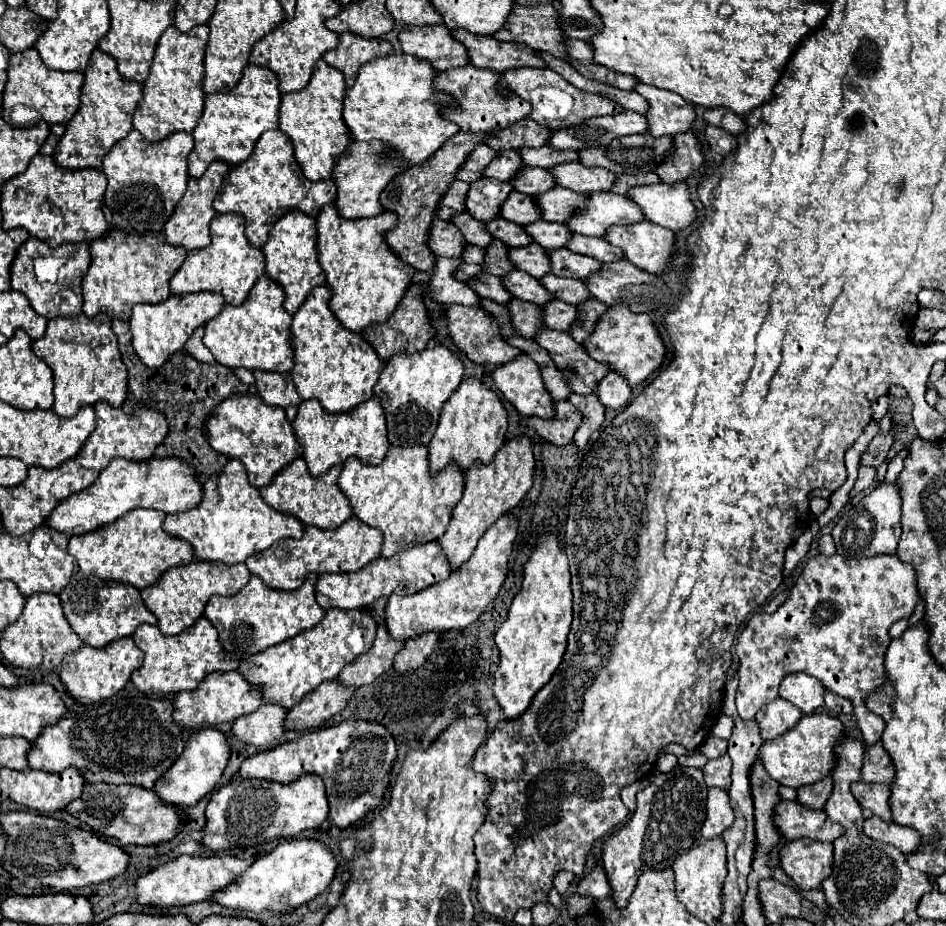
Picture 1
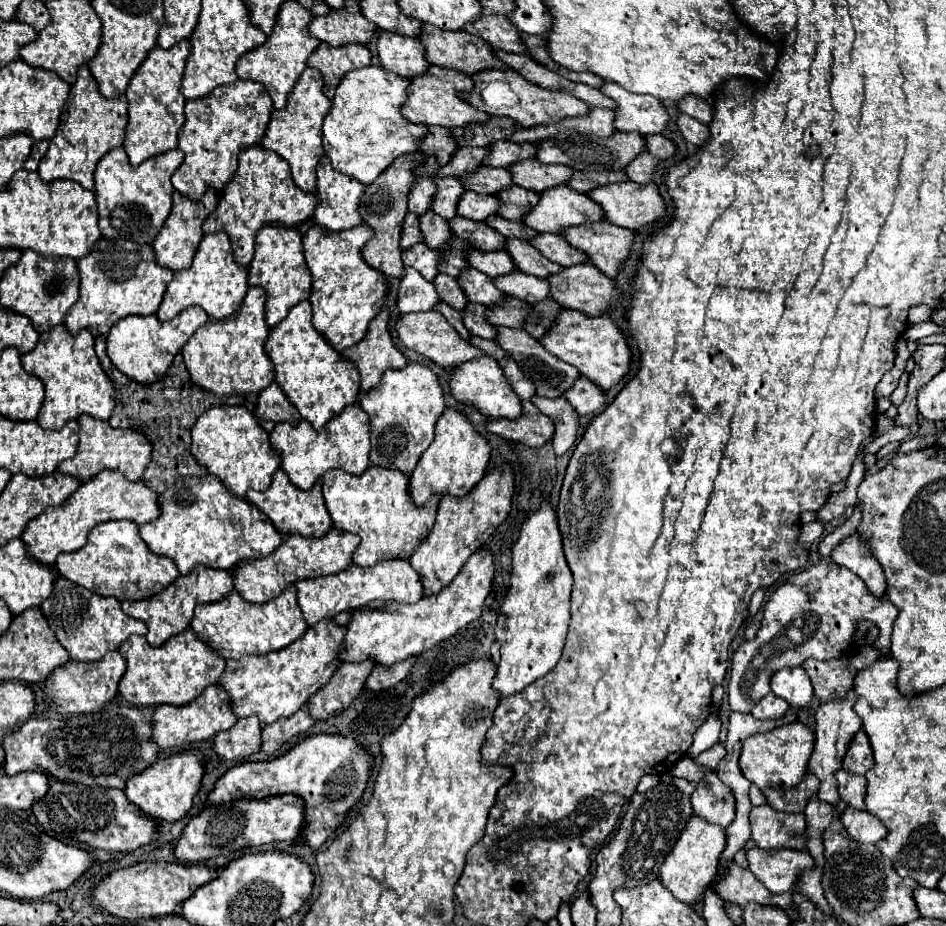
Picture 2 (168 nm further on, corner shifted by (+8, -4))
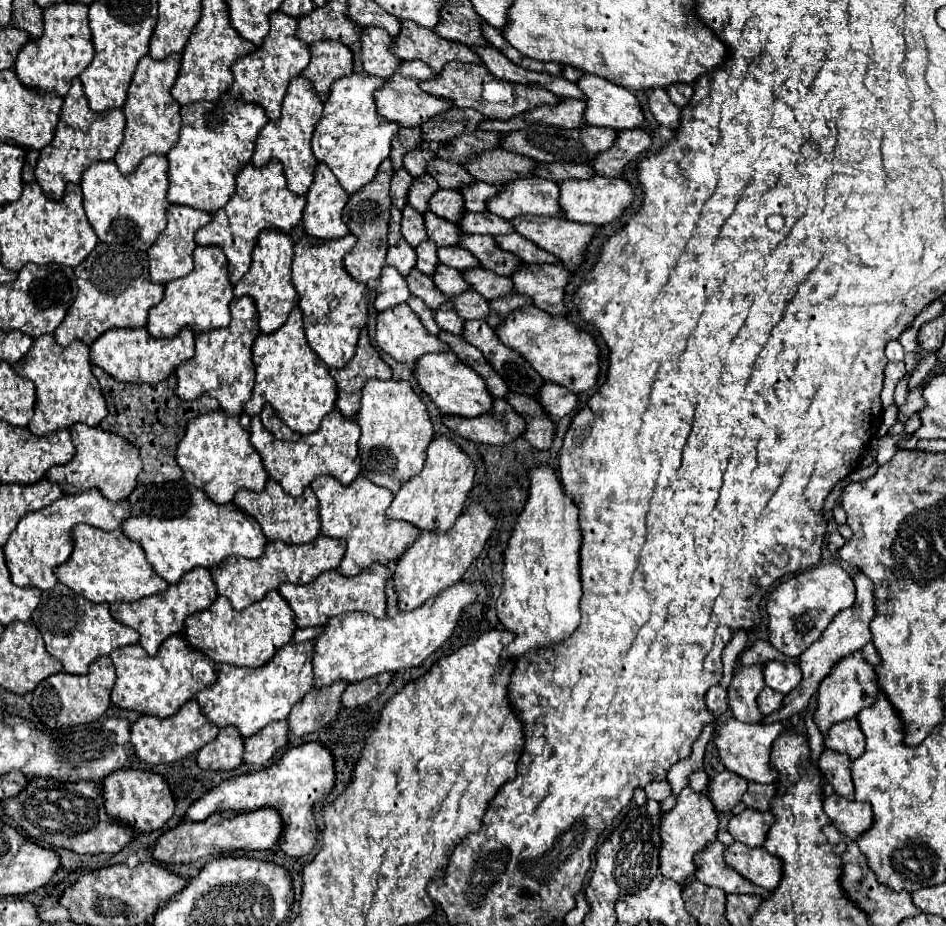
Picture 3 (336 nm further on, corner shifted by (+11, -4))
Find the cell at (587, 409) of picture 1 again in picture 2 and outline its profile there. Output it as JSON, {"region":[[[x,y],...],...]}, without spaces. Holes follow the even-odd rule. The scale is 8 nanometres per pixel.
{"region":[[[534,396],[532,404],[552,418],[556,430],[552,436],[552,446],[556,456],[562,456],[574,442],[576,442],[576,432],[578,432],[578,414],[572,406],[568,406],[568,400],[564,398],[540,398]]]}

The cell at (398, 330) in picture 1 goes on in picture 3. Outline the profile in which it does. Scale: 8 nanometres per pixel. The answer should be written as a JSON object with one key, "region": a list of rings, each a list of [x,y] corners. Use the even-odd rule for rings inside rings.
{"region":[[[367,328],[359,334],[357,352],[355,352],[353,360],[347,366],[343,366],[341,370],[335,368],[335,370],[329,370],[329,372],[337,380],[337,386],[339,386],[337,408],[345,416],[357,414],[359,402],[361,402],[361,390],[363,390],[367,380],[371,380],[371,378],[389,380],[391,378],[391,368],[383,362],[383,358],[371,346]]]}

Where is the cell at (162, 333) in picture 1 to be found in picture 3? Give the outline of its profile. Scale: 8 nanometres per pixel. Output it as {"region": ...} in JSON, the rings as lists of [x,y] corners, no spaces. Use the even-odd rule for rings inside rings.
{"region":[[[113,328],[91,346],[91,362],[121,382],[157,384],[165,380],[181,362],[193,358],[193,354],[195,332],[191,328],[181,328],[179,334],[171,338],[153,338],[147,328]]]}

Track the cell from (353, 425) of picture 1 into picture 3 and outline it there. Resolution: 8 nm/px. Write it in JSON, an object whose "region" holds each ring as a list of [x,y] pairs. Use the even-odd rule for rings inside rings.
{"region":[[[333,410],[319,426],[319,430],[301,436],[297,442],[277,440],[269,430],[263,428],[259,416],[251,418],[251,442],[257,448],[257,452],[263,458],[263,464],[267,468],[267,474],[277,480],[283,490],[291,496],[299,496],[305,486],[309,486],[317,476],[329,474],[341,484],[351,484],[359,472],[359,436],[361,428],[357,426],[355,418],[343,416],[339,410]]]}

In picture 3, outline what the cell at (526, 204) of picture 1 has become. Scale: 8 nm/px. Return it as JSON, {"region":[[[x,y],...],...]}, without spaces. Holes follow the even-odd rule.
{"region":[[[439,190],[429,200],[429,210],[435,212],[437,216],[441,216],[441,218],[457,222],[465,214],[463,194],[457,192],[457,190]]]}

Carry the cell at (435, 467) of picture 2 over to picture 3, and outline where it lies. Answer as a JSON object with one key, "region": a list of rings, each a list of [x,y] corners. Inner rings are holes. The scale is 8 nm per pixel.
{"region":[[[437,436],[427,448],[423,470],[401,486],[401,490],[395,494],[395,500],[387,508],[387,516],[411,522],[421,530],[447,532],[463,512],[467,494],[473,488],[473,478],[475,464],[469,454],[465,454],[451,438]]]}

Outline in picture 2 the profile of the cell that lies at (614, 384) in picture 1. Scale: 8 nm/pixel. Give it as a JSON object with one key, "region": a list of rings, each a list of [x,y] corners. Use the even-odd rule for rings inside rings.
{"region":[[[584,376],[576,380],[564,396],[580,416],[594,416],[606,408],[604,392]]]}

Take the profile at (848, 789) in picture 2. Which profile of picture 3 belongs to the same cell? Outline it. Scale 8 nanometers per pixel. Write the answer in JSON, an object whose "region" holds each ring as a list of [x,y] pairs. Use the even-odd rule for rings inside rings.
{"region":[[[825,748],[819,758],[819,768],[833,786],[835,794],[845,800],[855,800],[853,778],[851,778],[851,760],[845,754],[833,754],[833,750]]]}

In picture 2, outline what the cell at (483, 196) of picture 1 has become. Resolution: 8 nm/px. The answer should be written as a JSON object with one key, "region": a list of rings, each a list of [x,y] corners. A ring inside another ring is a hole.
{"region":[[[434,178],[436,184],[436,194],[430,202],[430,210],[438,216],[442,216],[444,220],[450,220],[456,216],[456,202],[460,198],[460,194],[464,194],[464,186],[460,184],[458,178]]]}

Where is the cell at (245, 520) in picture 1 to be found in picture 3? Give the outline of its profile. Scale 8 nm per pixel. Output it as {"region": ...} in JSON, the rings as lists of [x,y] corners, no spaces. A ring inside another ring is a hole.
{"region":[[[175,480],[159,486],[137,486],[131,500],[131,516],[121,530],[139,542],[149,564],[169,584],[175,584],[185,572],[195,566],[213,568],[227,556],[261,558],[267,538],[259,522],[245,514],[237,504],[215,504],[201,488],[185,480]]]}

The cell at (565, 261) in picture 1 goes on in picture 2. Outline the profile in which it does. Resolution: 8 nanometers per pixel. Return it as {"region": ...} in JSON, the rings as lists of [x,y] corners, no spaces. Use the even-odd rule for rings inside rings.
{"region":[[[508,238],[506,244],[504,244],[504,250],[510,254],[510,258],[514,260],[516,268],[520,272],[524,272],[524,274],[532,274],[532,276],[538,276],[538,278],[546,278],[546,276],[562,270],[558,264],[550,262],[548,258],[544,258],[526,240]]]}

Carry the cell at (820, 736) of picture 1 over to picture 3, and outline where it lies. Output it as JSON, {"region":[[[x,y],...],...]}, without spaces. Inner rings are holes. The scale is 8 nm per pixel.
{"region":[[[729,718],[721,730],[719,736],[715,738],[715,744],[721,754],[721,762],[725,764],[727,770],[743,776],[749,782],[759,782],[759,784],[771,784],[777,782],[777,770],[769,764],[769,752],[771,744],[785,732],[787,728],[781,722],[773,724],[745,724],[735,718]]]}

